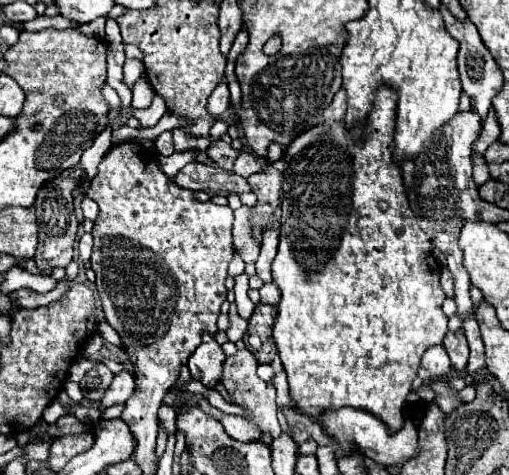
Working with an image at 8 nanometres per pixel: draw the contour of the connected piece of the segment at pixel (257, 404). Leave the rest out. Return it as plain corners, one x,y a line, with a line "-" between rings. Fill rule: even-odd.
238,349
236,355
226,357
226,361
222,365
220,383
228,391
230,403
236,403
236,405
240,405
246,411
246,419
248,421
256,423
262,433
270,433
272,437
278,437
282,433
282,429
280,429
278,417
276,417
276,411
278,411
276,389
274,389
274,385
270,385
268,381
262,381
256,375
256,367
258,367
258,361
254,361
254,355
248,349

